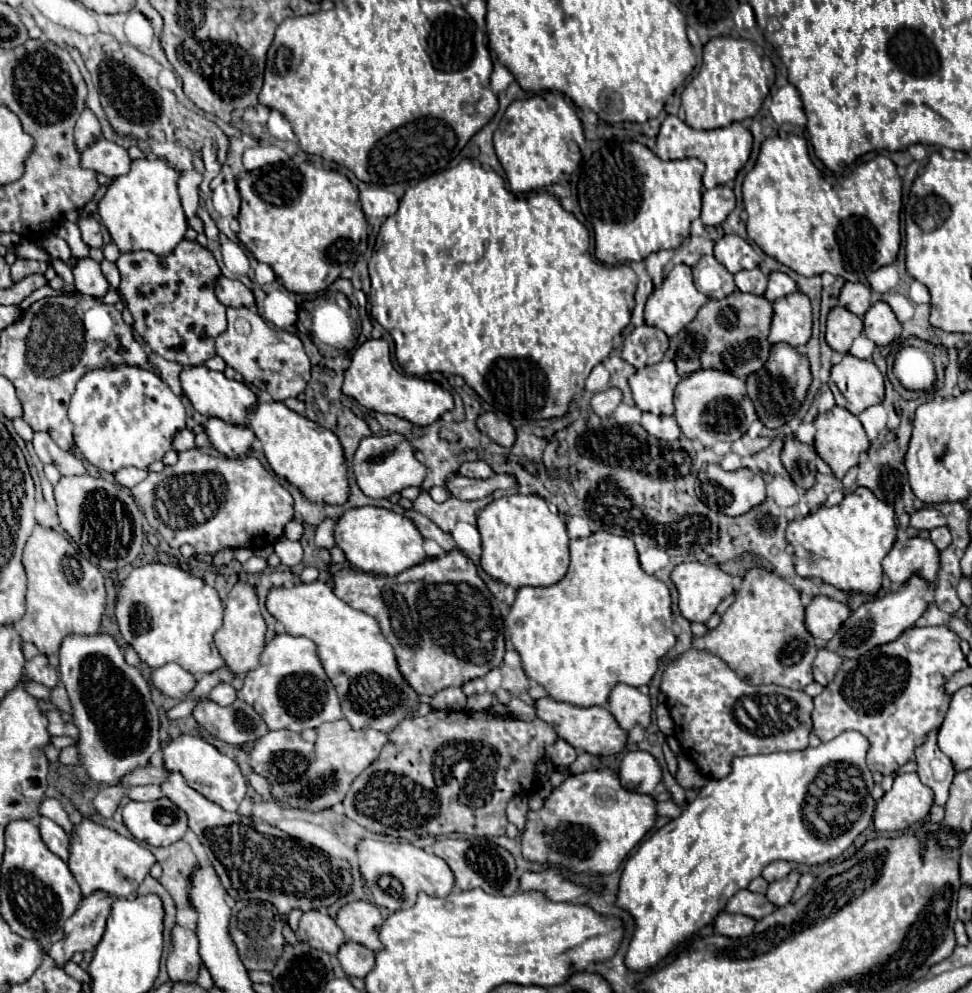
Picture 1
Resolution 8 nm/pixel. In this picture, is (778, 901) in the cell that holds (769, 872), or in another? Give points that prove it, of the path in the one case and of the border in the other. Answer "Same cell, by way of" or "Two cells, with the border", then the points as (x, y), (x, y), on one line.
Two cells, with the border (769, 884), (779, 881), (780, 879), (784, 879), (784, 877), (787, 877), (796, 868)

